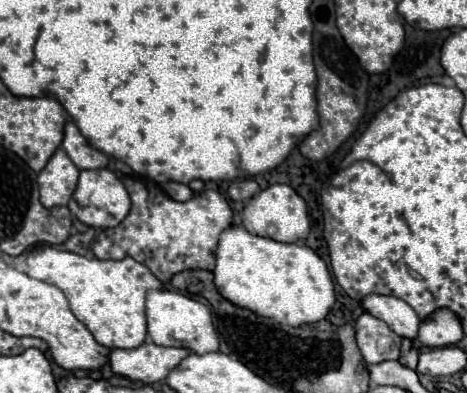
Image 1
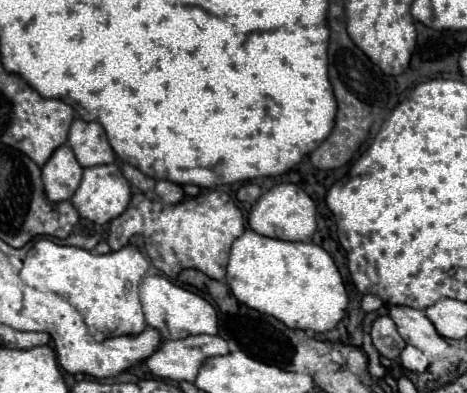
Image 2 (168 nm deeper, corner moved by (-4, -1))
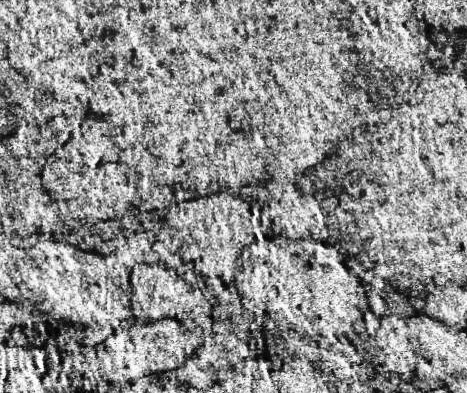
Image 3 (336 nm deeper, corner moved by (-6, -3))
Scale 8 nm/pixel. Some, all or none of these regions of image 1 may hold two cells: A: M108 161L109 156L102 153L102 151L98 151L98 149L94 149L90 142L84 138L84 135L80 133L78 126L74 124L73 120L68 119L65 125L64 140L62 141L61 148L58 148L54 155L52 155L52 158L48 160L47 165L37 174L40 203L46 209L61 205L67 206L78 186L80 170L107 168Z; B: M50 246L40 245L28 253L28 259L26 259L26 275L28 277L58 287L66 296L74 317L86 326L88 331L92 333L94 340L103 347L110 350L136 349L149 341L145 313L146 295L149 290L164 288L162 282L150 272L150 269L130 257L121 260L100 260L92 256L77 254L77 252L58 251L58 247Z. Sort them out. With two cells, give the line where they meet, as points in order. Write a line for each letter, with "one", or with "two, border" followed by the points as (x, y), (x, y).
A: two, border (61, 148), (70, 159), (79, 170)
B: one

